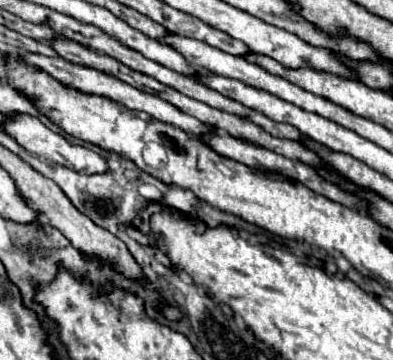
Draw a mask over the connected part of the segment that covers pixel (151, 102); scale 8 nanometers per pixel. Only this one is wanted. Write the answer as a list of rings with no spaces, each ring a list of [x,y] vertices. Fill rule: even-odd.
[[[23,53],[19,55],[21,61],[25,61],[27,65],[33,65],[33,67],[39,67],[41,71],[49,73],[53,79],[61,81],[61,85],[65,87],[71,87],[71,89],[77,89],[77,91],[83,91],[83,93],[89,93],[89,95],[97,95],[97,97],[107,97],[109,101],[117,101],[121,105],[125,105],[127,109],[133,109],[133,111],[143,111],[143,113],[149,113],[151,117],[157,117],[157,121],[163,121],[163,123],[169,123],[173,127],[179,127],[187,133],[193,133],[193,135],[199,135],[199,133],[205,133],[205,131],[211,131],[209,125],[197,121],[195,117],[179,111],[175,105],[151,95],[151,93],[145,93],[145,91],[139,91],[107,73],[101,73],[101,71],[95,71],[95,69],[89,69],[89,67],[83,67],[83,65],[73,65],[61,57],[45,57],[45,55],[39,55],[39,53]]]

